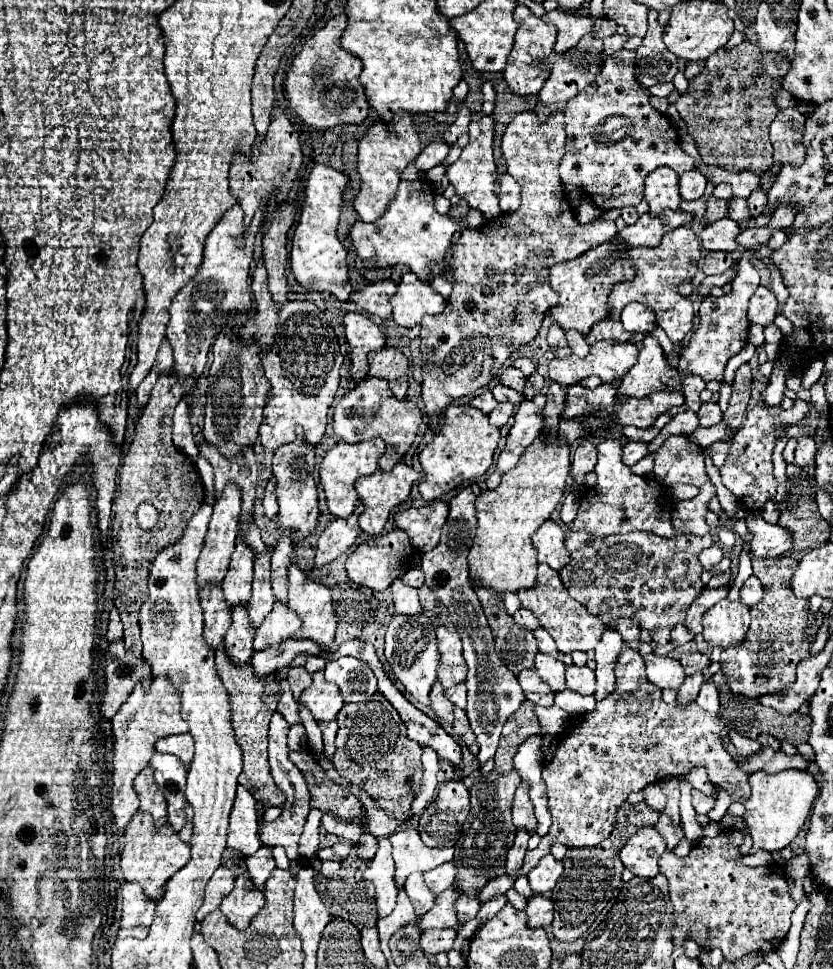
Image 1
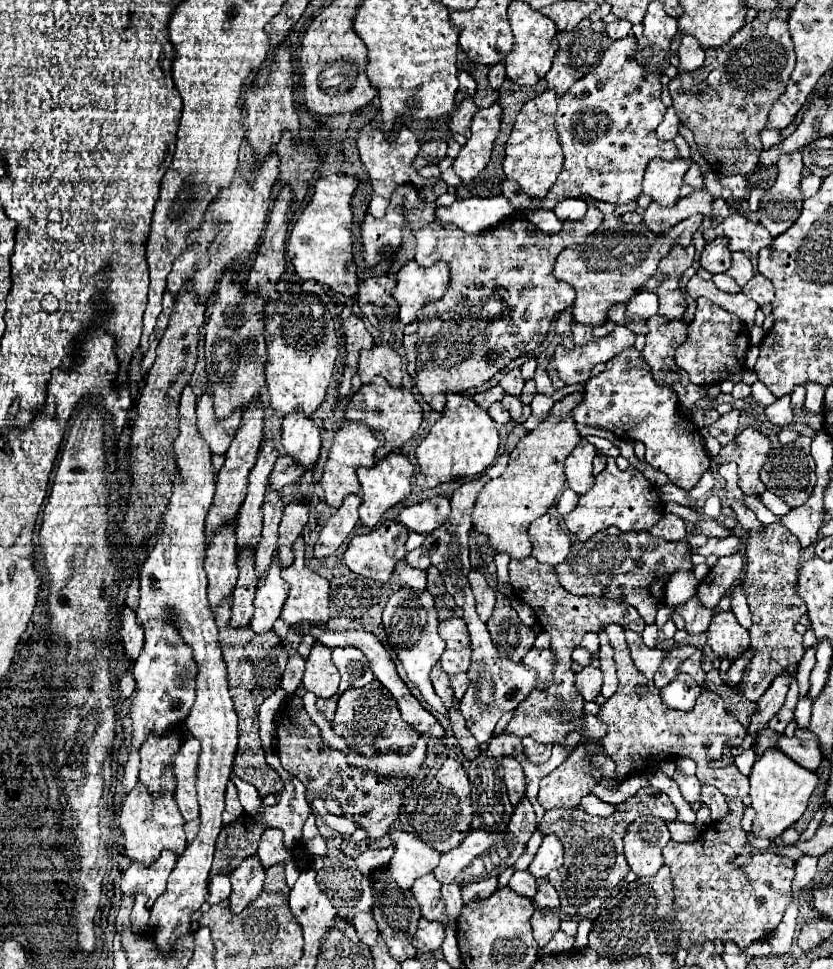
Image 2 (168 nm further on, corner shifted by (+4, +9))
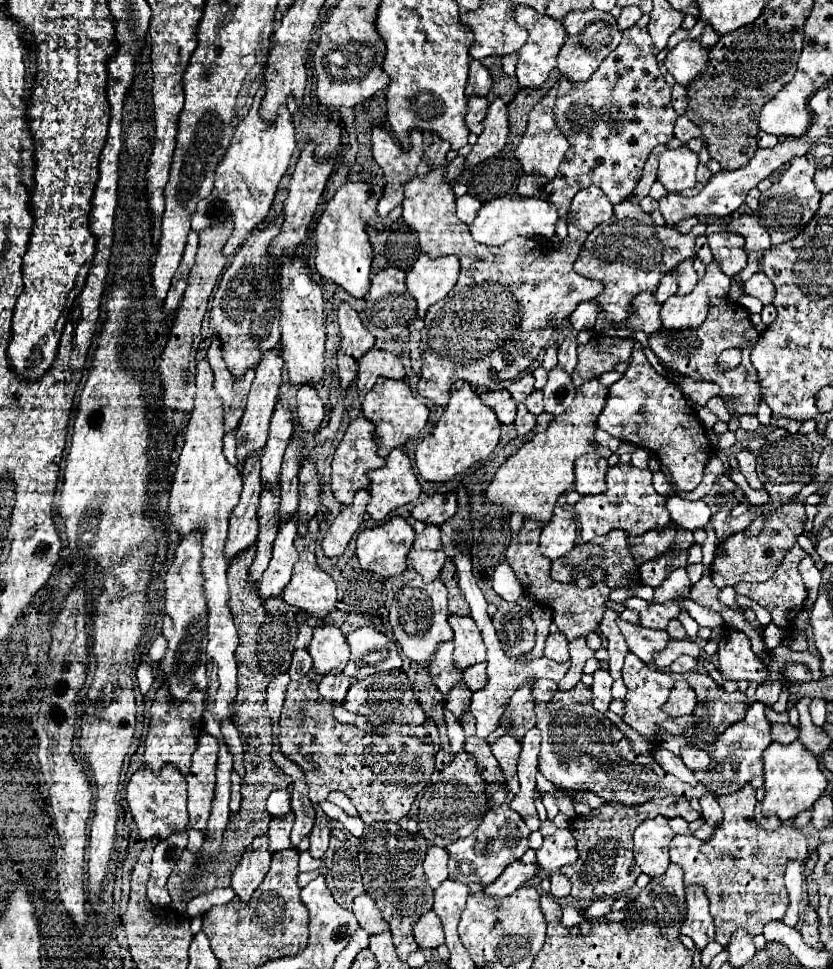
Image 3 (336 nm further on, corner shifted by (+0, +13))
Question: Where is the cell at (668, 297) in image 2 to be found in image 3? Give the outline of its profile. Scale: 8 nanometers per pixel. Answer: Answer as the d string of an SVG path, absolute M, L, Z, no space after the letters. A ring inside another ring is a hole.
M686 259L682 263L676 265L676 269L672 271L676 277L678 277L678 295L684 295L684 293L690 293L692 287L698 283L698 277L696 277L696 271L692 269L692 259Z

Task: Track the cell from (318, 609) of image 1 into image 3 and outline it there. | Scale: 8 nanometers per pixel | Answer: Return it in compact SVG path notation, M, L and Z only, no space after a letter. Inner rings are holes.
M298 537L300 559L294 563L292 579L284 587L282 597L286 603L314 617L326 617L336 603L336 583L316 565L316 557L312 555L314 545L308 537Z

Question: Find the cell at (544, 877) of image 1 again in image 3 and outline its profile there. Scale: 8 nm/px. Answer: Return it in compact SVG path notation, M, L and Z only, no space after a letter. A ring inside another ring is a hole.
M556 829L552 837L544 837L544 845L536 851L536 857L544 871L558 871L564 865L572 865L578 857L572 833L568 829Z

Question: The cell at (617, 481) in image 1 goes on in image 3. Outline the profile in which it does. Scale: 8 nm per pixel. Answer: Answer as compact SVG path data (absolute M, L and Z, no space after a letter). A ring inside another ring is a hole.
M618 463L608 469L606 473L606 493L596 497L582 497L574 511L580 521L580 535L588 543L598 535L606 535L612 529L622 529L630 537L644 535L646 531L664 527L670 523L668 511L664 509L664 495L658 495L652 487L652 471L650 469L636 469L632 463Z

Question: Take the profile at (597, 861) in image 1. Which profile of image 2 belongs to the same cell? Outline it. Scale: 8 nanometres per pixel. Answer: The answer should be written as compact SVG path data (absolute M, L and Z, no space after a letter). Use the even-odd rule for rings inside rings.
M644 787L634 797L628 797L623 803L617 805L618 809L610 817L590 817L586 811L574 807L574 809L552 809L544 815L542 825L538 827L544 835L554 833L562 845L564 845L564 865L558 867L548 875L548 881L554 885L554 889L560 895L560 911L566 917L572 919L590 919L590 913L594 913L596 905L600 901L606 901L614 889L630 871L624 849L622 849L622 837L628 825L644 815L654 815L664 821L676 819L676 809L670 803L670 799L658 791L656 787Z

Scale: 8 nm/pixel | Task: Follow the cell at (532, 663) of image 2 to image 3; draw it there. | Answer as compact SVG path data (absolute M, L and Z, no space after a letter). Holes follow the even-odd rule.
M560 631L548 635L544 655L548 659L554 659L554 661L568 661L570 659L570 655L568 655L568 639Z

